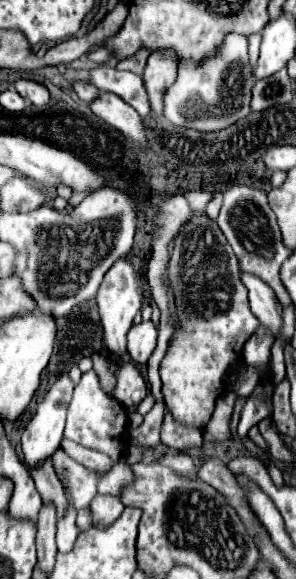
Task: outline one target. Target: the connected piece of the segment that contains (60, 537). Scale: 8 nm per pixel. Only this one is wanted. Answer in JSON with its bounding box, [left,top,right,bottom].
[56,504,78,552]

